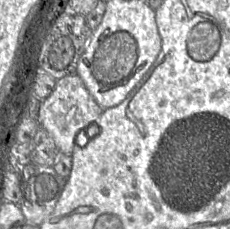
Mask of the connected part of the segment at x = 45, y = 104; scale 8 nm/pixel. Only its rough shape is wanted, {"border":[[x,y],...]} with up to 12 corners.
{"border":[[81,78],[56,80],[37,121],[59,152],[102,111]]}

